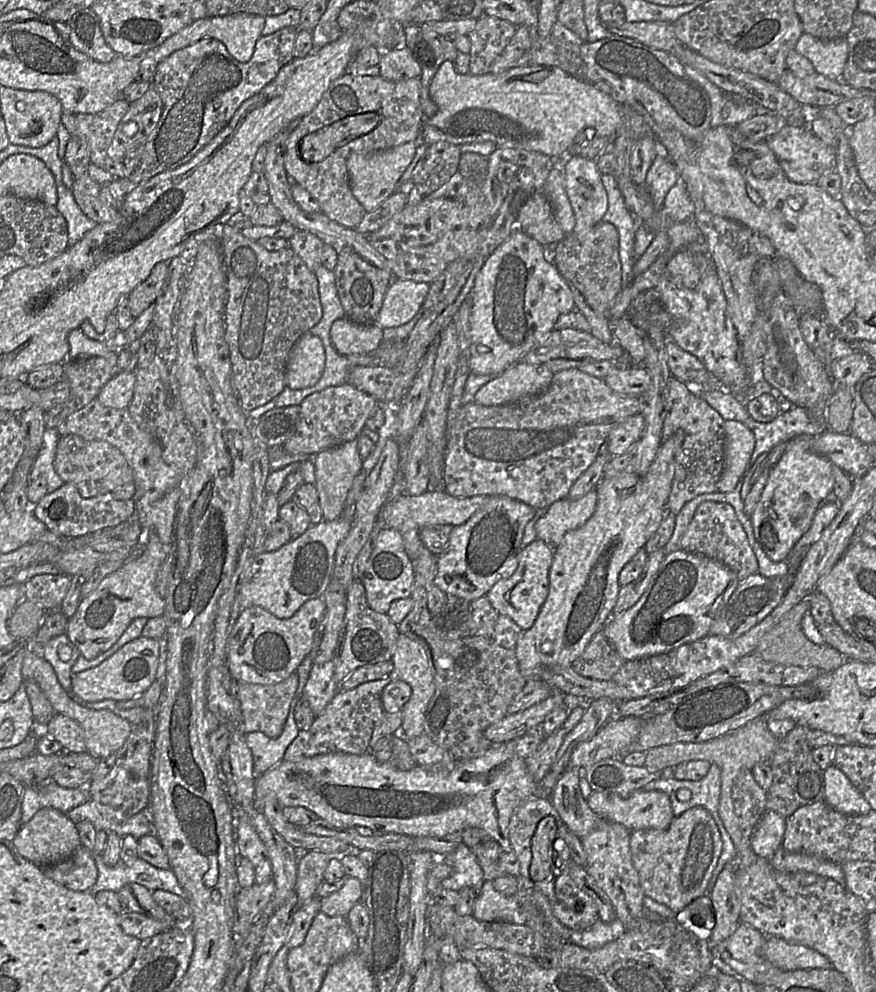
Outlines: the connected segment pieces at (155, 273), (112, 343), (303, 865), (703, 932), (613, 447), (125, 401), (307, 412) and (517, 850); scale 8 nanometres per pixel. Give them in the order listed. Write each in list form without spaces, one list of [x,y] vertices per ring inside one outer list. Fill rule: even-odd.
[[[162,261],[157,263],[147,279],[137,285],[127,295],[129,310],[134,318],[154,304],[164,286],[167,273],[168,262]]]
[[[80,329],[70,331],[68,334],[68,360],[105,356],[120,351],[125,347],[120,341],[120,333],[122,332],[118,332],[118,338],[111,339],[108,342],[100,342],[88,338]]]
[[[309,850],[298,861],[295,891],[302,905],[316,895],[318,886],[324,882],[324,872],[331,858],[324,852]]]
[[[708,894],[699,897],[675,915],[678,922],[699,939],[709,940],[715,926],[715,914]]]
[[[639,413],[615,426],[606,438],[608,455],[616,457],[626,453],[638,441],[643,428],[644,418]]]
[[[119,371],[104,385],[96,400],[105,407],[127,409],[133,398],[135,382],[134,372]]]
[[[350,383],[310,394],[299,405],[298,430],[281,447],[290,454],[315,455],[320,451],[353,441],[359,437],[367,419],[378,405],[378,400],[373,396]]]
[[[537,795],[527,799],[519,805],[513,812],[509,822],[509,839],[513,848],[513,853],[518,861],[518,873],[520,874],[520,866],[525,872],[529,871],[529,865],[532,856],[532,837],[536,828],[537,822],[541,821],[543,817],[555,816],[560,818],[558,812],[554,808],[550,799],[546,795]]]

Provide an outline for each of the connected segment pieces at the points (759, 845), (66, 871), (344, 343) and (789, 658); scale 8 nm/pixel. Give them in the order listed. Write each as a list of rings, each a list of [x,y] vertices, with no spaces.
[[[765,811],[750,840],[750,848],[757,857],[770,859],[777,852],[783,841],[785,820],[773,811]]]
[[[99,830],[93,850],[80,845],[68,859],[46,868],[44,873],[56,883],[74,891],[87,892],[98,877],[95,854],[100,853],[107,841],[109,832]]]
[[[347,317],[333,322],[330,340],[341,355],[366,354],[376,349],[383,338],[383,328],[377,324],[356,323]]]
[[[809,597],[797,603],[761,638],[754,653],[767,662],[786,666],[816,667],[821,672],[831,672],[843,665],[846,659],[836,649],[826,644],[814,644],[803,634],[801,621],[809,608]]]

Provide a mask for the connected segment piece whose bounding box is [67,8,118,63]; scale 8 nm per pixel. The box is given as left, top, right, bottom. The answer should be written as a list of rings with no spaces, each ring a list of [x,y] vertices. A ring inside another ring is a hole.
[[[91,8],[77,12],[67,23],[71,28],[70,41],[78,51],[102,63],[118,56],[106,43],[99,18]]]

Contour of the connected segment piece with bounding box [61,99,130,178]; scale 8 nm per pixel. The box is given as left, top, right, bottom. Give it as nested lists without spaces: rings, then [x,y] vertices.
[[[120,99],[98,113],[63,112],[61,116],[61,125],[70,135],[87,143],[91,164],[119,178],[125,178],[124,164],[112,159],[108,148],[129,105],[125,99]]]

